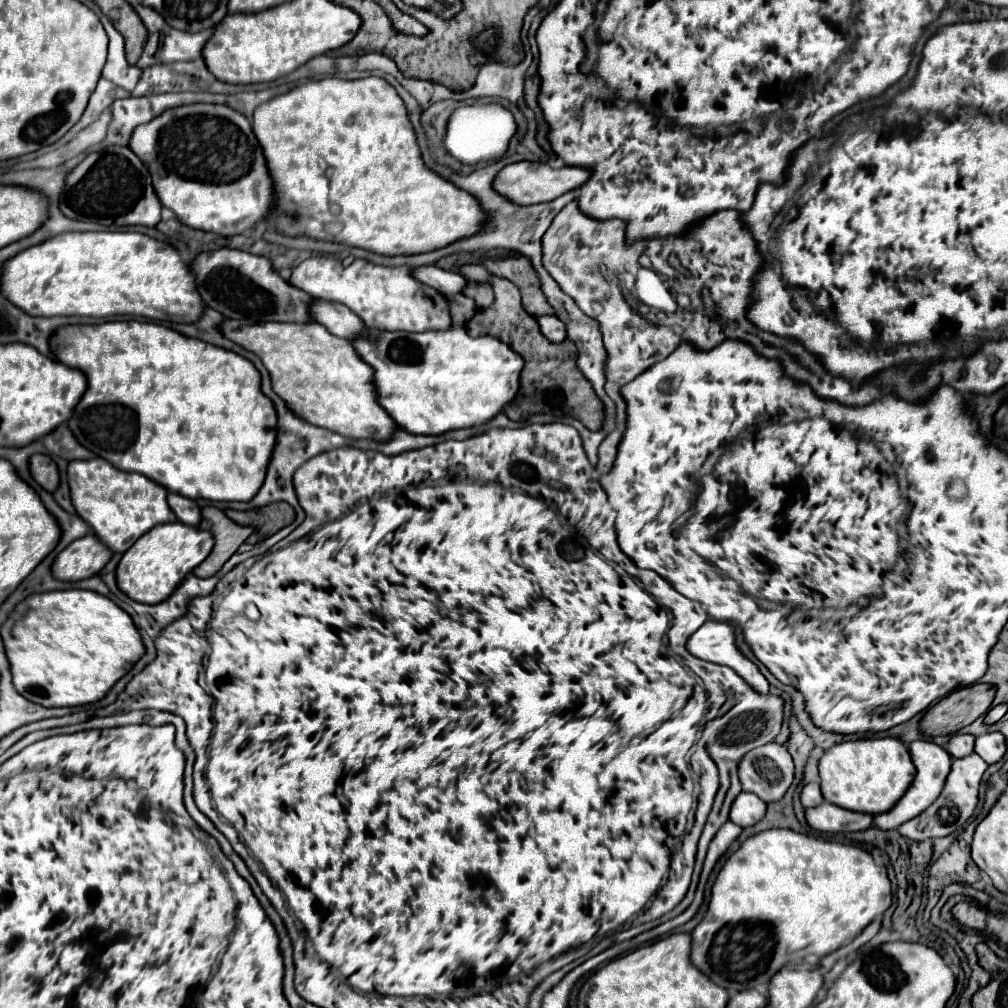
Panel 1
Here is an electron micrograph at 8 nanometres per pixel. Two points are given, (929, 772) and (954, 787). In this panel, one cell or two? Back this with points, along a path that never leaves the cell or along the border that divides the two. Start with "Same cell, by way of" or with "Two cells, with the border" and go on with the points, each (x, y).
Two cells, with the border (897, 829), (901, 824), (908, 822), (911, 818), (916, 818), (921, 812), (927, 810), (941, 795), (951, 769), (952, 759)

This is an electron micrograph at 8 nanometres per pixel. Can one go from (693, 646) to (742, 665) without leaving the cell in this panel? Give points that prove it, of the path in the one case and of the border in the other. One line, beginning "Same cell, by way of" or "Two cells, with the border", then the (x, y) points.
Same cell, by way of (718, 657)

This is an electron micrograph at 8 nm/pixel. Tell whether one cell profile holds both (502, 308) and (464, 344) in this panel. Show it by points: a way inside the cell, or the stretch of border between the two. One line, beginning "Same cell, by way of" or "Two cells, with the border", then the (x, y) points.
Two cells, with the border (477, 309), (473, 318), (465, 326), (469, 336), (498, 338), (501, 342), (513, 348), (515, 352), (518, 352), (525, 362)

